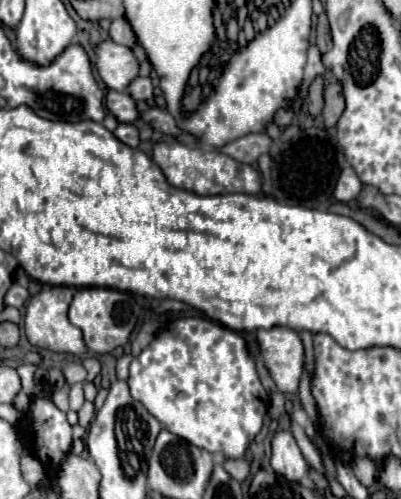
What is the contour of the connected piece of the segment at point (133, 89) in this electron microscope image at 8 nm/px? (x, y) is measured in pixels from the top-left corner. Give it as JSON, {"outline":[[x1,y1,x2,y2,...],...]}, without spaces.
{"outline":[[135,78,127,92,137,100,137,102,143,102,143,100,149,100,153,98,153,84,151,84,151,78]]}

